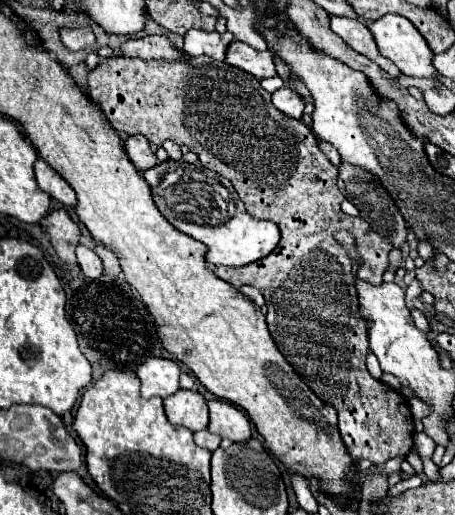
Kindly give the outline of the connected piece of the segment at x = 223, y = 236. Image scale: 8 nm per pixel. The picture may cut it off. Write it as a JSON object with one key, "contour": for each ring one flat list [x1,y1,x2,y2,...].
{"contour":[[167,160,163,164,157,164,157,166,149,168,149,170,145,170,143,178,151,186,153,200,157,204,159,212,177,230,181,230,187,236,203,242,209,248,207,262,213,264,213,266,231,266,231,268,247,266,251,262,257,262,257,260,265,258,267,254,271,254,275,250,275,246,279,244,279,228,277,228,277,224,273,224,271,220,257,220,251,214,247,214,245,204,237,196,233,184,229,180,225,180,223,176,217,176,215,172,203,168,201,164,187,164,183,160]]}

